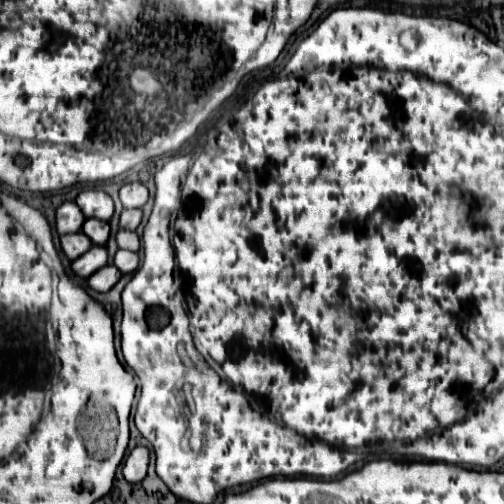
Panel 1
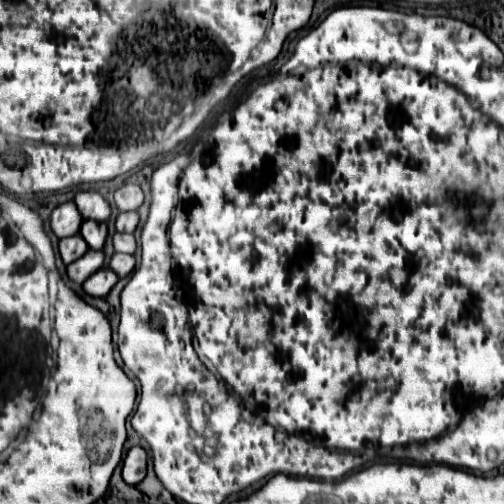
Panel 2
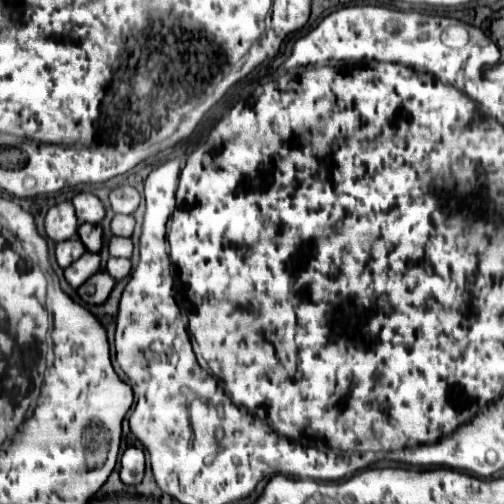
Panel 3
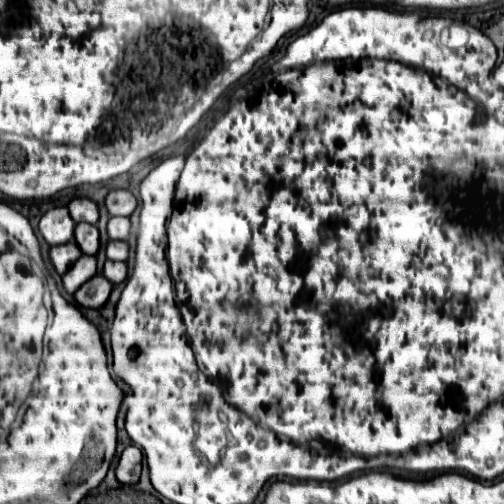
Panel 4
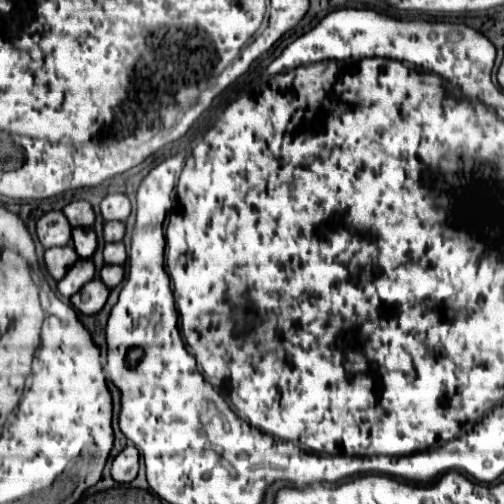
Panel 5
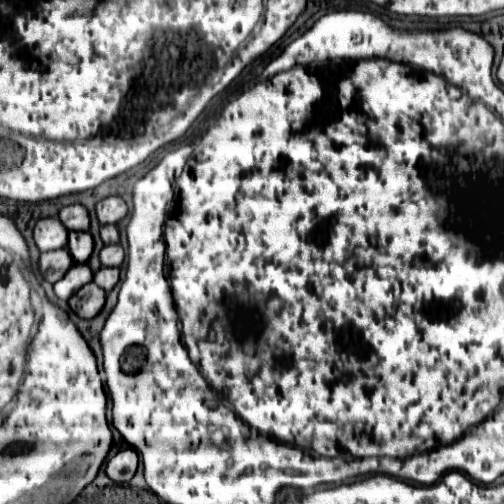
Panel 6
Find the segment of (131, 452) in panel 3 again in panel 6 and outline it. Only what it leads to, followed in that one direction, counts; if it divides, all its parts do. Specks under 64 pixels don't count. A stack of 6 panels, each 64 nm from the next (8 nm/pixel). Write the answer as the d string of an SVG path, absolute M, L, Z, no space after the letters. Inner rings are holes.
M126 448L126 450L120 450L114 458L110 458L106 466L106 474L114 482L122 484L132 480L132 476L136 474L136 468L138 468L138 454L134 448Z

